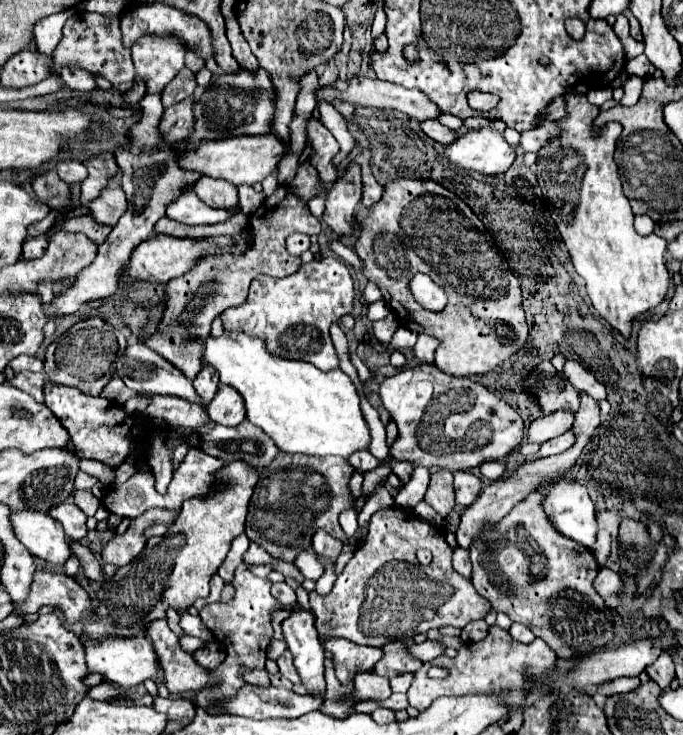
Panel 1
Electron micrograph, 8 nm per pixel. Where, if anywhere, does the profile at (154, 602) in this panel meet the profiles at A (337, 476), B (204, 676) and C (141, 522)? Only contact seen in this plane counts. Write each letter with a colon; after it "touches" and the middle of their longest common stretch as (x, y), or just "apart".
A: touches (249, 501)
B: touches (151, 622)
C: touches (135, 556)

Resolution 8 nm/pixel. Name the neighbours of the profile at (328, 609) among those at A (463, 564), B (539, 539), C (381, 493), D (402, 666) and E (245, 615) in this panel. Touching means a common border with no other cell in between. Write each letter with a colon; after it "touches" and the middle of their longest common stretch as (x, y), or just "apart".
A: touches (455, 569)
B: touches (481, 595)
C: touches (377, 511)
D: touches (396, 640)
E: apart

